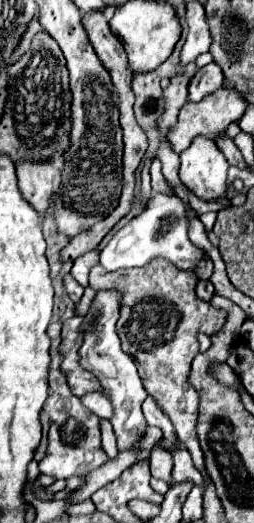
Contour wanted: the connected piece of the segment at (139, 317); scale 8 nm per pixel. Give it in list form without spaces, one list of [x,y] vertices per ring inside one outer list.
[[[155,258],[141,268],[125,268],[119,272],[105,272],[101,264],[97,264],[89,272],[89,286],[93,290],[115,288],[123,292],[119,300],[121,316],[117,320],[121,348],[135,360],[145,390],[171,418],[177,436],[189,448],[195,466],[205,472],[205,466],[201,466],[203,452],[195,434],[199,392],[189,384],[189,370],[193,358],[199,354],[197,336],[217,334],[227,320],[227,312],[201,300],[193,290],[195,284],[195,272],[183,272],[163,258]]]

